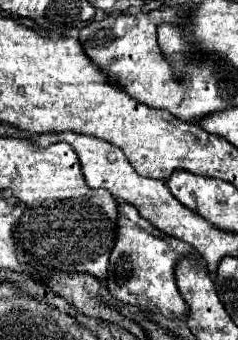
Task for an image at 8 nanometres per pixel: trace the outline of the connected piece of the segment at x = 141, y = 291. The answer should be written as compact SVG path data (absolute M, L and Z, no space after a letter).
M119 201L119 229L117 241L109 259L107 289L123 305L135 305L141 311L159 313L163 317L185 317L189 307L181 297L175 283L175 267L179 259L193 257L195 251L185 241L169 237L143 219L137 209L125 201Z

